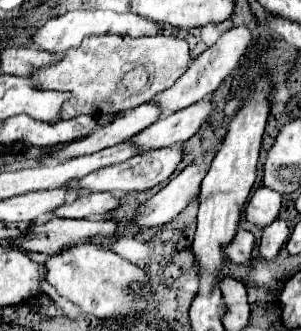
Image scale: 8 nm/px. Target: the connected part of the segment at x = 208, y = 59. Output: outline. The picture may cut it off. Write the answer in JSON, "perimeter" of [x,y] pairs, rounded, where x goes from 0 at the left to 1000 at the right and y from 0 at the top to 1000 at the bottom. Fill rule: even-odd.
{"perimeter":[[[784,79],[784,85],[757,91],[757,97],[744,97],[711,139],[698,139],[658,175],[638,181],[631,205],[585,242],[585,254],[571,266],[545,272],[538,284],[525,284],[512,296],[525,308],[525,320],[538,326],[538,344],[558,350],[558,344],[571,344],[585,332],[605,332],[605,326],[618,326],[631,314],[664,308],[671,296],[691,296],[744,248],[744,236],[764,230],[797,199],[797,181],[804,181],[804,169],[817,163],[817,151],[831,139],[837,139],[837,97],[831,97],[824,79]]]}

